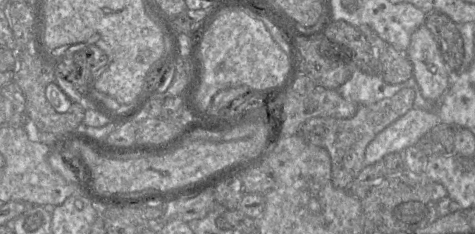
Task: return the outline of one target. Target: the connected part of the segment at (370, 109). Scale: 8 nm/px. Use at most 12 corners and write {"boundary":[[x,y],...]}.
{"boundary":[[403,88],[351,118],[313,117],[297,134],[325,148],[336,188],[349,190],[375,136],[413,108]]}

